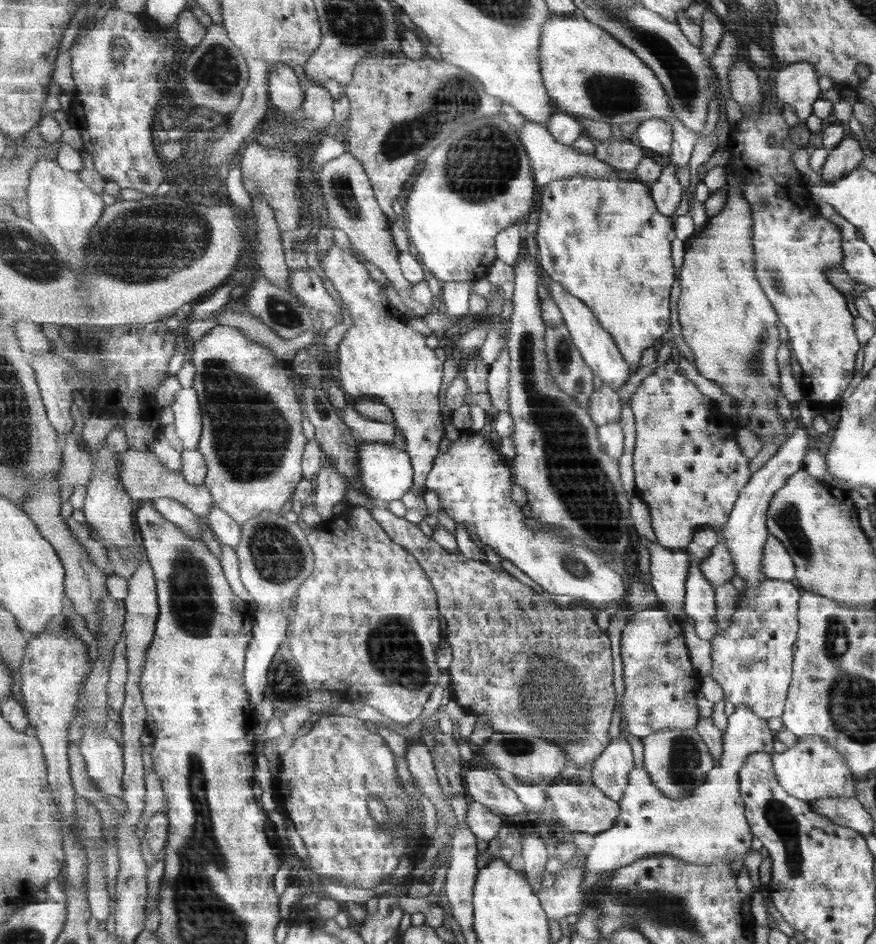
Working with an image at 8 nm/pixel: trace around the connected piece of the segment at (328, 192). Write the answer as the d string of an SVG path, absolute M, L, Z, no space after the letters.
M348 151L339 158L327 162L319 173L318 179L319 189L321 189L327 208L323 216L330 222L331 228L344 231L351 242L351 247L362 252L367 261L376 264L383 270L385 276L392 282L395 290L399 293L403 302L412 310L415 317L429 314L428 308L416 301L412 295L414 285L405 278L400 263L400 251L393 244L393 236L391 236L393 224L389 222L387 215L380 207L380 203L377 202L372 180L366 173L360 159L355 158Z

